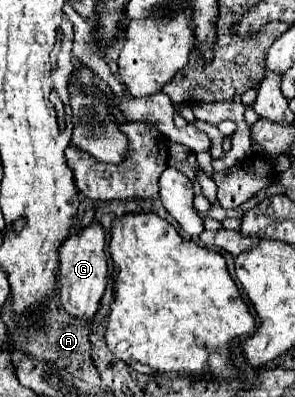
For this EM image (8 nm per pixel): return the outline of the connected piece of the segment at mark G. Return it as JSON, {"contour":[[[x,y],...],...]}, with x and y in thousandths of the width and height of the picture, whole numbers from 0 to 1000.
{"contour":[[[315,562],[281,582],[241,592],[214,622],[200,627],[200,743],[214,778],[254,798],[308,809],[336,778],[336,758],[349,748],[363,718],[363,652],[356,652],[356,587],[349,572]]]}

